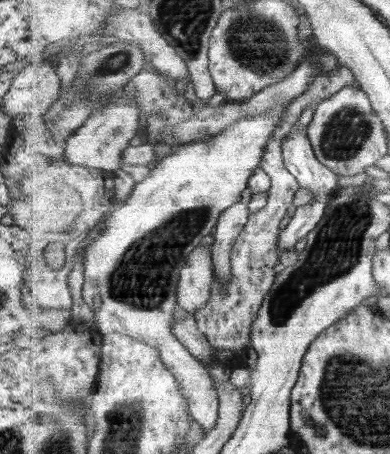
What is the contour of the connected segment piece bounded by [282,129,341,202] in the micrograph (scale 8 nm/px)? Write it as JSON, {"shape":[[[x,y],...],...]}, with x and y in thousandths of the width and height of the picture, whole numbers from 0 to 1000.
{"shape":[[[790,286],[746,289],[723,328],[731,370],[762,392],[769,414],[800,419],[810,443],[844,445],[867,421],[874,385],[813,350]]]}

